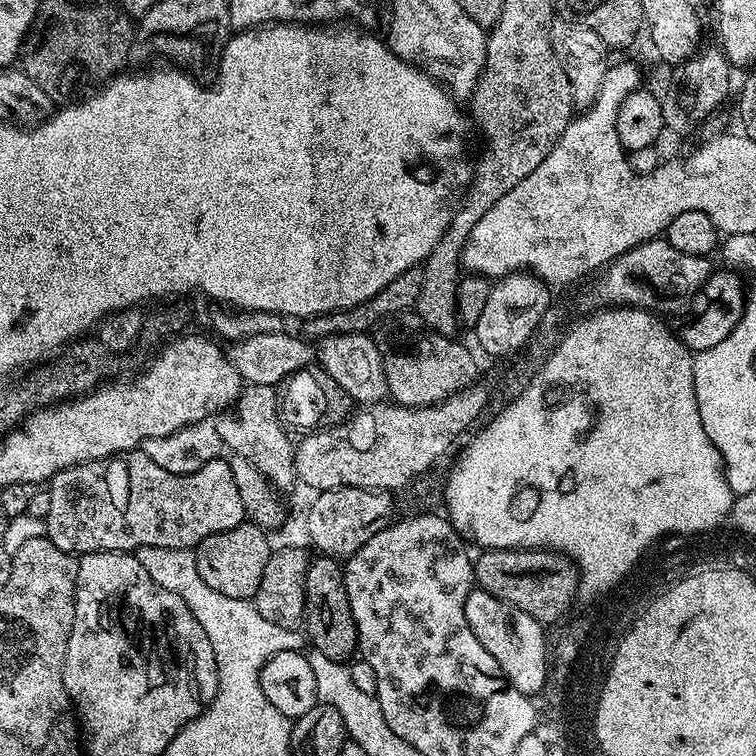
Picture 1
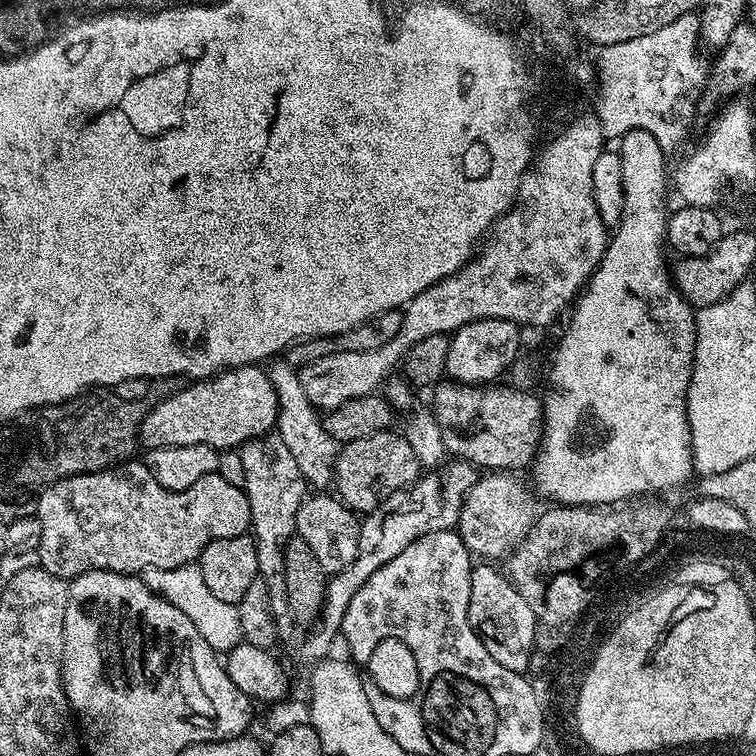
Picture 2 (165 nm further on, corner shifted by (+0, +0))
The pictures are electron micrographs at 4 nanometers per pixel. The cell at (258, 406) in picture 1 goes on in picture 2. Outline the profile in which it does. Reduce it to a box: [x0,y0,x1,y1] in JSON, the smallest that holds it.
[238,434,306,637]

